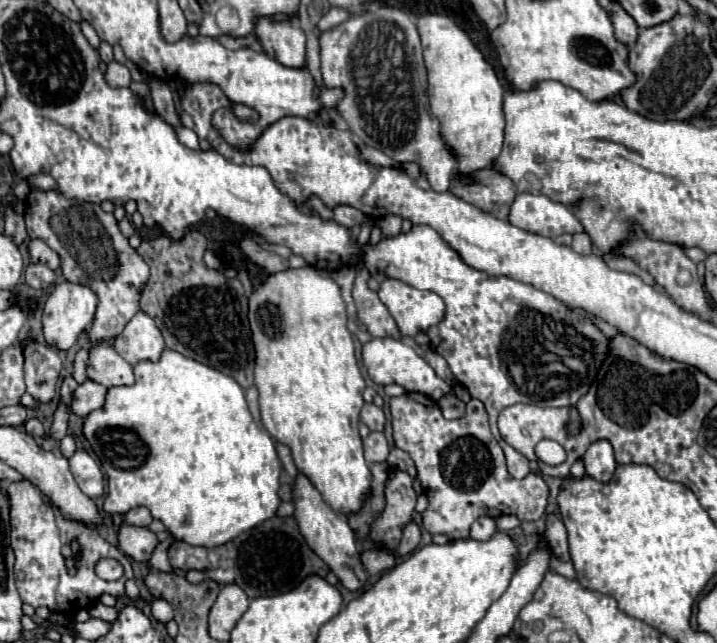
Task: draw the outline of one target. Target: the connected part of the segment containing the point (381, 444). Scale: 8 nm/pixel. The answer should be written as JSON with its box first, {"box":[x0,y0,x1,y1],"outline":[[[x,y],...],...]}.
{"box":[363,431,389,463],"outline":[[[371,431],[371,433],[363,439],[363,453],[365,453],[365,461],[367,461],[367,463],[387,461],[389,443],[387,443],[385,435],[383,435],[381,431]]]}

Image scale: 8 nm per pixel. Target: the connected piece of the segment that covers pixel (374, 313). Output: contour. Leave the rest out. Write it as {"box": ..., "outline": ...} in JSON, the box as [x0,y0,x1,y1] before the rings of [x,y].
{"box":[353,265,401,339],"outline":[[[357,265],[357,277],[353,283],[353,301],[357,305],[359,323],[363,323],[373,337],[399,339],[401,335],[397,323],[393,321],[391,313],[381,303],[377,293],[367,287],[367,281],[369,281],[369,271],[363,265]]]}

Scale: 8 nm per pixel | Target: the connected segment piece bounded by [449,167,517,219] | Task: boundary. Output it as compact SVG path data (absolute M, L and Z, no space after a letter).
M491 167L475 171L471 183L463 183L459 177L453 177L449 191L459 199L463 197L463 201L499 219L507 219L509 207L517 195L511 179L503 177Z

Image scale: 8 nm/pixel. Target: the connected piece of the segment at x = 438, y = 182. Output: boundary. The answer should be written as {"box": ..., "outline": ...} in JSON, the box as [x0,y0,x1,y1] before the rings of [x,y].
{"box":[319,7,457,191],"outline":[[[369,7],[367,11],[353,15],[339,27],[321,33],[319,43],[323,83],[329,89],[343,91],[343,99],[339,101],[335,111],[347,121],[349,131],[355,135],[355,139],[383,151],[397,163],[417,163],[433,191],[447,191],[447,177],[451,177],[457,169],[457,155],[447,147],[445,139],[441,137],[439,121],[429,113],[427,71],[423,65],[415,15],[405,13],[399,7]]]}

